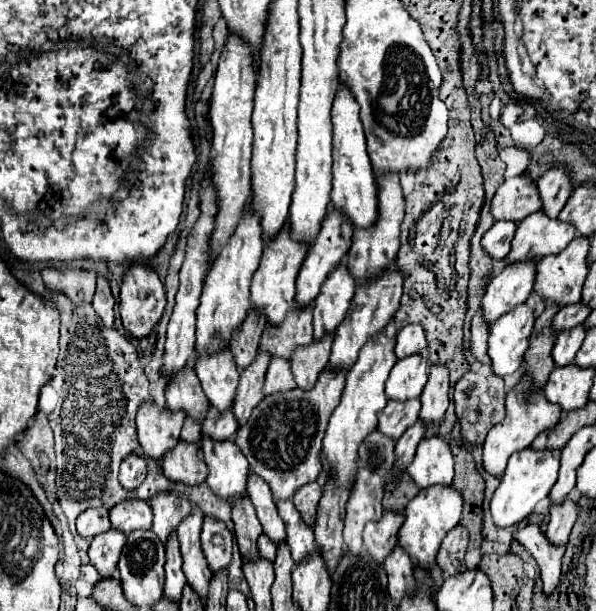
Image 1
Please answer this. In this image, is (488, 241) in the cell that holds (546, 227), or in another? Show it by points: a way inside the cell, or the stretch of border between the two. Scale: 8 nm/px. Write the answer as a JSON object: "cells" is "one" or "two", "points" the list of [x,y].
{"cells":"two","points":[[504,260],[511,251],[511,242],[515,237],[517,223]]}

